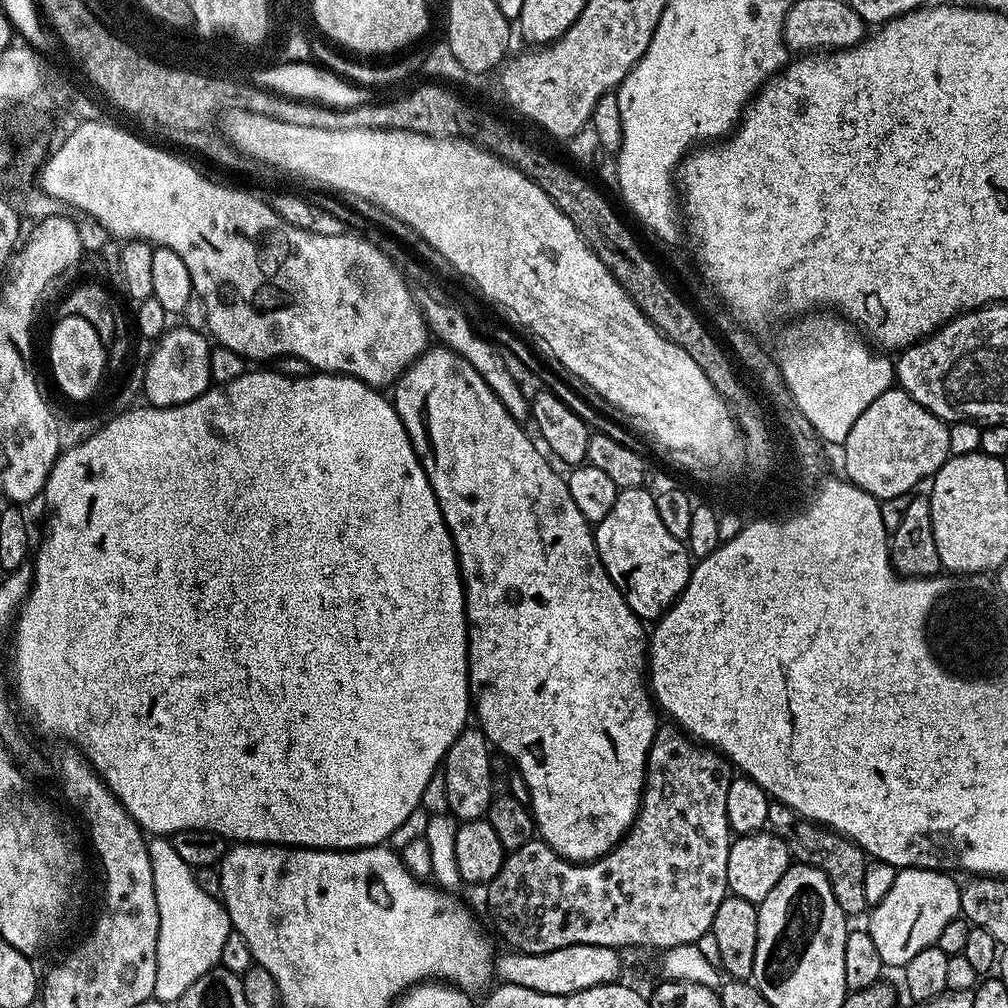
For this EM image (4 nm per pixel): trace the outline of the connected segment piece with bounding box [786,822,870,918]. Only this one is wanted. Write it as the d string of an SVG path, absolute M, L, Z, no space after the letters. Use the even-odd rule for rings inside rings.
M796 822L786 839L789 853L799 863L814 866L826 874L830 890L834 890L834 898L838 898L838 906L842 906L845 916L863 917L869 911L870 905L866 902L866 866L870 860L853 840L847 840L841 832L826 828L823 824L811 822Z

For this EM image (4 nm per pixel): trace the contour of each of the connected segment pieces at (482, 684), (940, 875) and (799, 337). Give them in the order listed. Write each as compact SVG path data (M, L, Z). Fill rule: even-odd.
M443 346L429 347L428 351L423 352L415 362L406 369L399 380L394 385L394 403L396 412L400 415L401 422L406 426L406 434L410 438L410 442L416 451L416 457L420 459L420 465L424 468L424 473L428 476L430 486L436 495L438 506L442 510L442 518L446 522L448 532L452 535L452 541L456 547L456 558L460 561L460 579L464 581L464 611L468 613L468 687L470 689L471 699L474 701L474 716L478 721L478 727L483 732L484 737L488 739L489 745L497 753L501 752L504 756L509 756L513 760L515 771L520 773L522 779L525 780L525 785L529 790L528 804L532 810L532 821L536 824L536 832L539 839L546 841L557 854L562 858L566 858L570 862L591 862L598 859L600 856L605 856L611 848L616 846L616 843L630 830L630 826L634 822L634 818L640 809L640 799L644 793L644 770L648 766L648 751L652 748L652 740L656 736L656 729L658 727L658 708L654 703L653 697L650 695L649 685L646 683L646 628L639 616L635 616L630 610L630 606L625 602L624 595L619 592L614 586L614 582L610 578L610 574L604 569L604 563L600 560L600 555L596 549L596 538L594 535L593 525L589 524L586 518L582 518L578 506L574 506L574 498L570 498L570 490L568 489L567 479L563 475L559 476L555 472L553 465L542 458L534 450L534 443L531 442L530 435L527 431L523 432L521 421L515 420L511 414L502 406L502 402L498 402L498 398L490 390L490 386L486 386L486 382L482 382L482 378L478 374L478 370L474 370L474 366L470 366L470 362L466 362L461 356L452 351L450 348Z
M901 868L894 878L890 894L871 909L866 931L872 939L872 950L877 961L896 970L903 969L916 954L935 945L938 934L961 915L961 885L944 870L934 868Z
M808 314L797 319L784 332L784 341L780 344L778 363L781 376L793 395L798 409L806 416L821 441L843 443L850 426L858 422L858 414L874 402L887 388L894 384L894 364L887 360L883 351L877 350L847 319L835 320L832 314Z

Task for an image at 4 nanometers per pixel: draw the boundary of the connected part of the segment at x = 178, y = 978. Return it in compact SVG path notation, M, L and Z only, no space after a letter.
M153 835L148 853L150 870L154 870L154 899L158 901L158 974L152 994L172 1006L202 974L219 965L222 946L234 929L223 903L196 881L197 873L182 862L169 837Z

